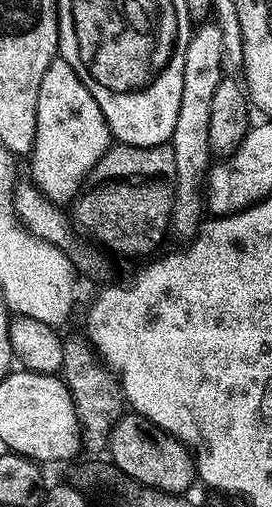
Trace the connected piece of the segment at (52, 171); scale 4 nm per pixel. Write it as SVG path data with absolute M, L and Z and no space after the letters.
M58 55L43 71L43 83L39 83L39 103L35 115L35 139L33 152L28 158L33 172L32 184L54 203L72 202L80 194L89 179L89 172L99 163L101 156L111 148L110 118L94 90L81 82L79 74L69 61Z

